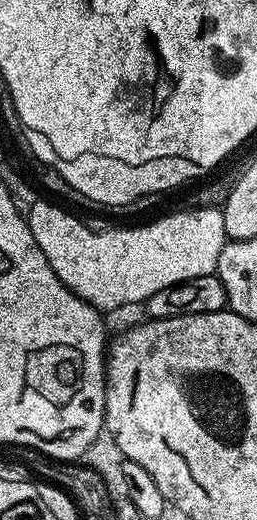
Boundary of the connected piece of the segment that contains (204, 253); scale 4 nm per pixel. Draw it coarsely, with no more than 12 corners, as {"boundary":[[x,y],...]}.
{"boundary":[[223,210],[91,231],[26,218],[58,281],[97,311],[216,273]]}

